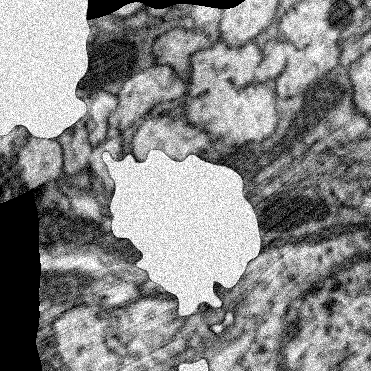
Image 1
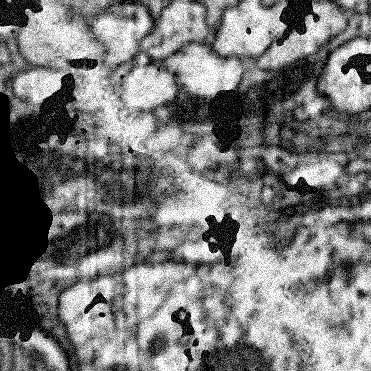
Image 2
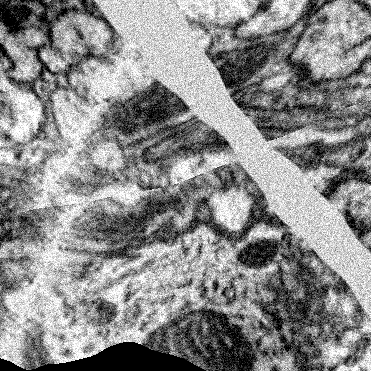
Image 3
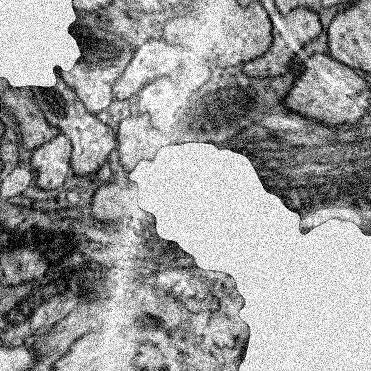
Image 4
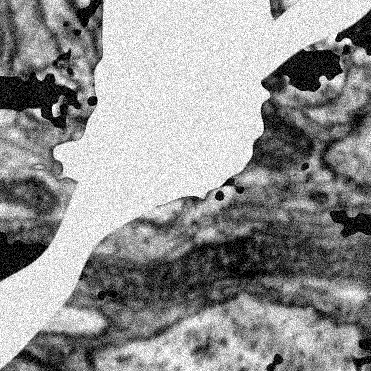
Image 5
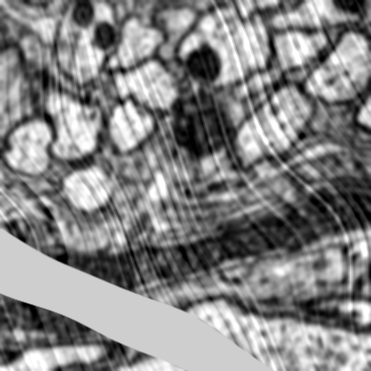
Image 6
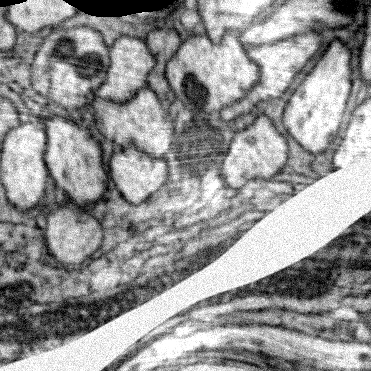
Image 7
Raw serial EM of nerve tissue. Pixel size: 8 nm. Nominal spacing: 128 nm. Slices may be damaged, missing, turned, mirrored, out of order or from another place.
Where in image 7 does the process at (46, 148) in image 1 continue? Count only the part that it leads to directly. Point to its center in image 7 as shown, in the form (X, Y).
(23, 171)

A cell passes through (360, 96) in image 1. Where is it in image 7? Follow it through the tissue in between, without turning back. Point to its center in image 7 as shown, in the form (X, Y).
(259, 153)

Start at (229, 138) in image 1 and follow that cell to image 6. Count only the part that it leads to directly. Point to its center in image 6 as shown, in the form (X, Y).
(149, 84)

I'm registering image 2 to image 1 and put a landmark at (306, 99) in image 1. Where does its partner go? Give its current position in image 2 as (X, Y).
(284, 71)

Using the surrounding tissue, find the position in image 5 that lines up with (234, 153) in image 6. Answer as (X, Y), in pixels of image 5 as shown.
(317, 171)

